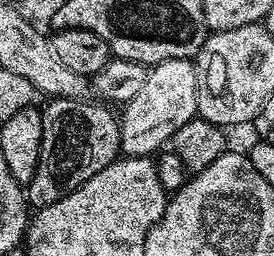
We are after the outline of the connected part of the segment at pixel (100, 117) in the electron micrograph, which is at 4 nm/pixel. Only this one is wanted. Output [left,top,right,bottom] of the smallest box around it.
[24,98,120,208]

